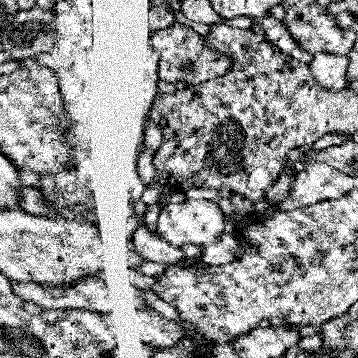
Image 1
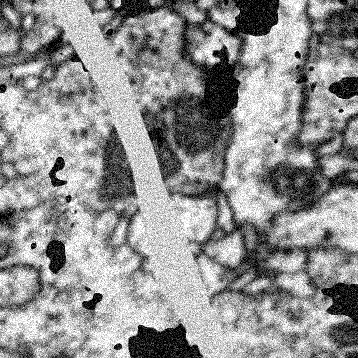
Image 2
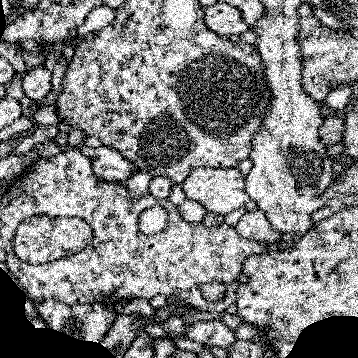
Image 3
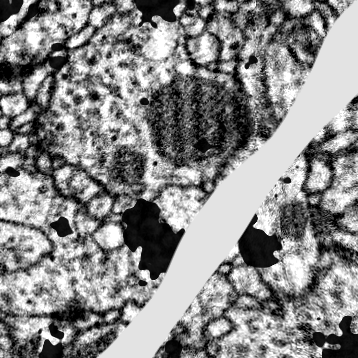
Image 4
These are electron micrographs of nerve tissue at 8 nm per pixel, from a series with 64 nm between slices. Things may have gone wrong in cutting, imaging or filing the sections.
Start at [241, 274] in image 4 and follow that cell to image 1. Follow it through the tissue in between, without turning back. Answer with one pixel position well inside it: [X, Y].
[149, 248]

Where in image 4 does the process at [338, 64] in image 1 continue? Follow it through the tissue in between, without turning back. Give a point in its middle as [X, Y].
[11, 106]

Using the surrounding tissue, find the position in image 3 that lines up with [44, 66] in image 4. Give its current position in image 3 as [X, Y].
[65, 47]

